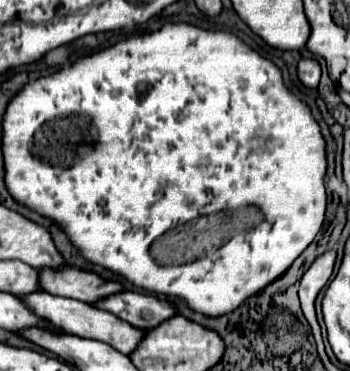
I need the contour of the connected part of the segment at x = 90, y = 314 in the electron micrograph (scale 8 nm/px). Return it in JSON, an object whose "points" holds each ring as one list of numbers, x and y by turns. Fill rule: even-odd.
{"points":[[36,291,36,293,26,293,20,297,20,301,34,313,38,315,40,319,46,319,50,325,70,333,70,335,78,335,78,337,86,337,86,339,96,339,96,341,102,341,102,343,108,343,112,345,116,351,128,355,134,345,138,345,138,341,142,339,142,329,138,327,132,327,130,323,126,321,120,321,118,317,114,317,112,313,106,313,106,311,100,311,88,303,82,303,82,301,76,301,76,299,66,299,66,297,56,297,56,295,50,295,46,291]]}

